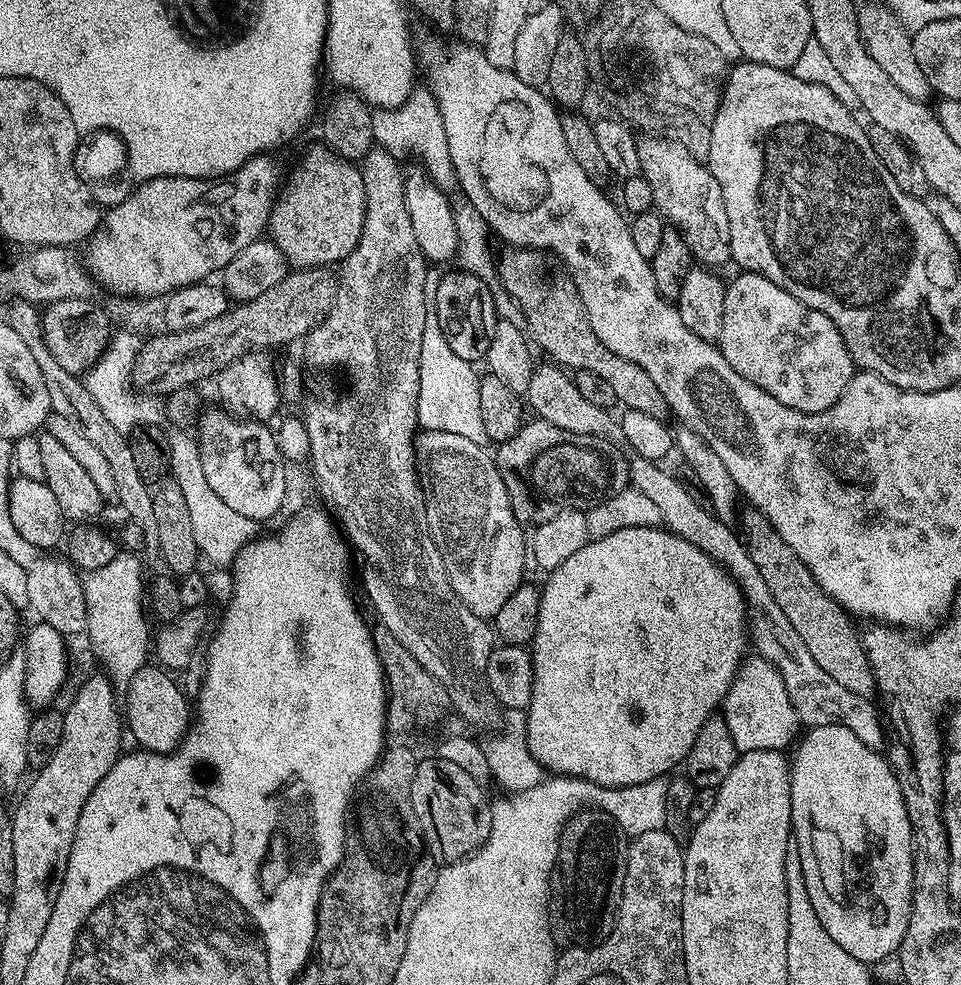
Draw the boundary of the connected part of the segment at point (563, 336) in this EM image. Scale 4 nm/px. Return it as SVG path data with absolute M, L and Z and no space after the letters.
M508 246L503 250L505 252L498 256L498 284L503 291L510 293L514 302L518 302L535 347L539 351L541 348L551 363L565 370L591 370L598 374L614 389L617 401L624 404L625 409L642 410L642 414L664 420L670 409L666 398L662 398L662 390L658 390L654 378L650 378L638 362L630 362L630 358L614 354L610 346L602 346L598 334L594 334L590 326L578 286L558 263L557 257L538 248Z

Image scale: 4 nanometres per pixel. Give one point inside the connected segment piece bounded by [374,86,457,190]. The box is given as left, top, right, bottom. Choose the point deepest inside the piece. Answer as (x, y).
(416, 126)

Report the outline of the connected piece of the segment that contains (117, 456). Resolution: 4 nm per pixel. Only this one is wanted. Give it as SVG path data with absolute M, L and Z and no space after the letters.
M13 295L9 297L4 319L10 326L14 334L25 343L30 354L33 355L34 362L38 365L38 370L42 373L42 380L46 385L46 392L50 397L52 412L63 416L70 423L75 425L82 436L91 441L103 457L107 459L111 469L111 475L117 487L118 506L124 510L129 520L140 530L144 542L144 552L142 551L142 564L145 569L150 570L155 563L160 560L160 547L158 546L158 525L155 519L153 498L149 483L142 478L135 465L134 454L131 441L127 439L125 433L115 429L110 423L110 418L102 412L95 402L89 388L84 384L80 376L70 374L63 369L54 359L54 354L46 347L44 331L41 322L43 315L37 305L30 303L28 299Z

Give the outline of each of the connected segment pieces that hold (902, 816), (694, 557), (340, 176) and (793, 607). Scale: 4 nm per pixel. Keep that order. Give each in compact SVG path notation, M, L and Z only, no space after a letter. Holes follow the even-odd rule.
M818 726L807 729L799 737L794 748L795 752L796 757L793 755L790 760L792 835L799 848L802 874L806 878L806 892L811 905L814 906L814 914L818 916L822 926L826 926L826 934L830 934L830 938L834 938L834 942L838 942L838 946L842 946L846 954L858 958L858 962L875 966L879 960L886 959L891 952L892 955L899 953L900 943L906 934L906 926L910 922L910 910L912 909L912 831L910 830L910 818L906 814L906 802L902 798L900 777L894 768L891 768L880 757L881 753L877 749L866 746L866 742L862 742L853 732L846 730L846 726Z
M663 526L627 528L606 538L589 539L582 550L575 552L571 558L566 558L562 566L551 569L547 576L548 581L540 588L538 626L530 645L534 666L534 690L526 709L530 754L540 763L541 769L548 771L549 768L549 773L577 776L583 780L598 782L598 786L621 788L667 777L683 765L690 754L690 746L694 746L694 738L698 738L698 730L706 726L711 716L717 715L734 682L736 671L749 651L748 605L744 602L744 591L726 568L710 558L710 554Z
M317 142L308 153L300 160L300 165L293 170L292 173L287 173L286 179L283 181L282 187L277 195L275 202L272 203L272 212L268 216L268 226L266 229L267 235L276 243L278 248L282 250L282 254L287 258L289 265L293 269L298 268L322 268L325 266L339 265L345 257L349 256L354 250L354 246L358 246L358 238L362 236L362 226L366 218L366 186L362 182L362 174L359 167L351 160L343 160L341 156L332 151L331 148L323 143Z
M748 506L739 513L738 524L746 537L748 553L750 558L754 558L754 566L758 566L758 574L762 574L762 582L766 582L770 594L774 594L774 602L778 602L778 607L782 614L790 621L790 626L794 626L795 632L802 638L806 650L810 650L810 655L834 682L846 686L850 694L871 697L876 692L876 683L874 674L870 670L870 662L864 653L864 642L861 633L856 633L856 628L852 625L853 619L849 613L841 608L840 603L810 574L810 570L790 550L790 545L784 539L778 530L767 518L754 507ZM748 535L748 536L747 536Z

